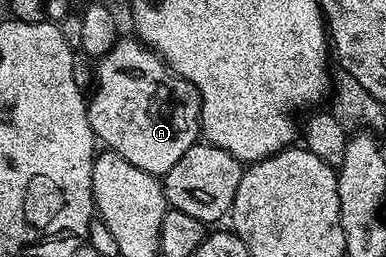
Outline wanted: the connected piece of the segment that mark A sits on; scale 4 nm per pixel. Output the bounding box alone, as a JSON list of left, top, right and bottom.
[87,38,203,178]

